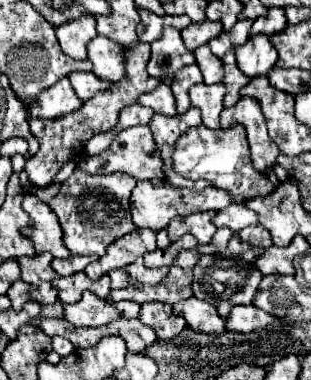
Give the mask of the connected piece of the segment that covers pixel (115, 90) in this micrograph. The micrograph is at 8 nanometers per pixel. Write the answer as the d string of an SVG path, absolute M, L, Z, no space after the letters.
M137 43L135 47L129 47L125 51L125 59L127 59L127 79L121 79L119 83L111 85L107 91L101 91L99 95L95 95L95 99L89 99L87 103L83 103L83 107L79 111L73 111L71 115L65 115L65 117L59 117L59 119L35 119L35 117L29 119L31 135L41 145L39 151L25 161L25 171L27 171L29 181L33 185L41 185L43 187L43 185L53 183L53 179L59 173L59 169L63 165L67 165L71 159L79 157L83 153L85 143L93 135L105 133L117 123L117 117L119 117L121 109L125 109L127 105L137 103L139 95L155 91L155 87L159 85L159 79L151 79L147 75L149 45L147 43Z

